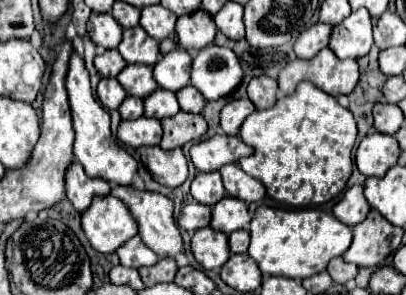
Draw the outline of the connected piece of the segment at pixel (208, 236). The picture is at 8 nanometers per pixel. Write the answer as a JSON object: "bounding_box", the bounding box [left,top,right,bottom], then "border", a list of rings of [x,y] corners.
{"bounding_box":[191,227,231,269],"border":[[[211,227],[195,231],[195,235],[191,237],[191,251],[205,269],[219,269],[231,255],[227,235],[213,231]]]}

